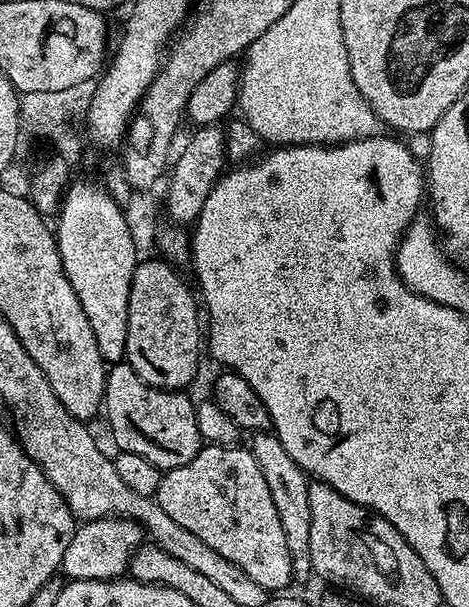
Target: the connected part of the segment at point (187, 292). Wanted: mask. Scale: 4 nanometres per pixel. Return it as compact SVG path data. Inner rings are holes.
M141 259L130 282L124 360L150 386L184 390L200 368L202 312L187 282L172 269L175 267L167 259L155 259Z

